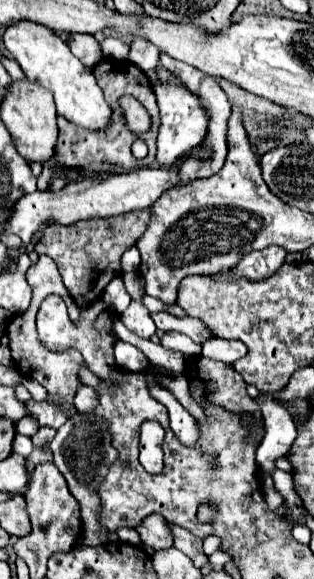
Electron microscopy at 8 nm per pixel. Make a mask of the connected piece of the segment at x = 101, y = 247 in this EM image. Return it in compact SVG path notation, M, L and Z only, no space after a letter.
M144 208L112 218L90 218L72 226L48 222L38 242L34 244L34 250L36 254L46 254L56 262L68 294L83 309L102 296L102 290L108 286L112 278L122 274L120 256L128 248L136 246L138 238L146 232L146 226L150 224L150 218L152 210Z

